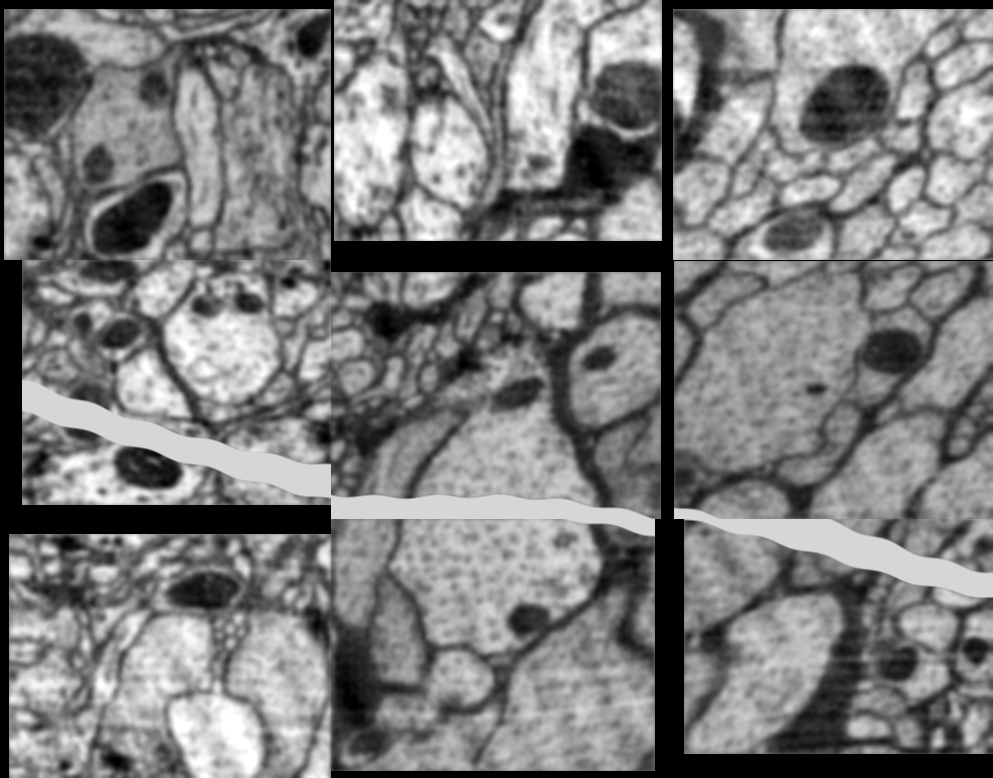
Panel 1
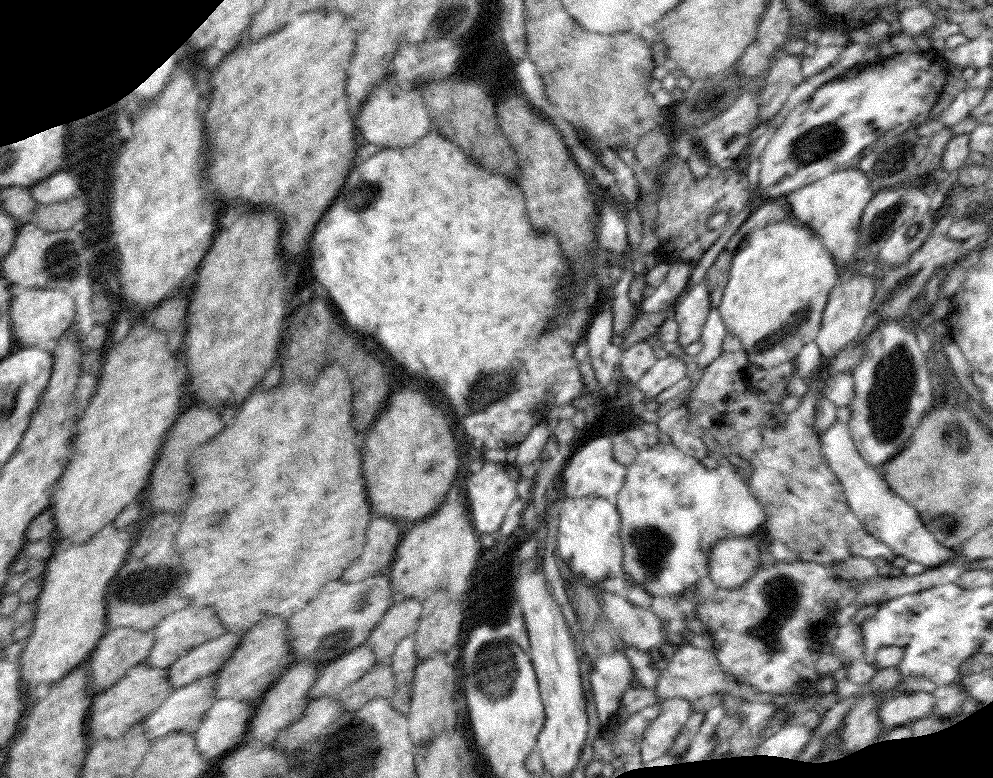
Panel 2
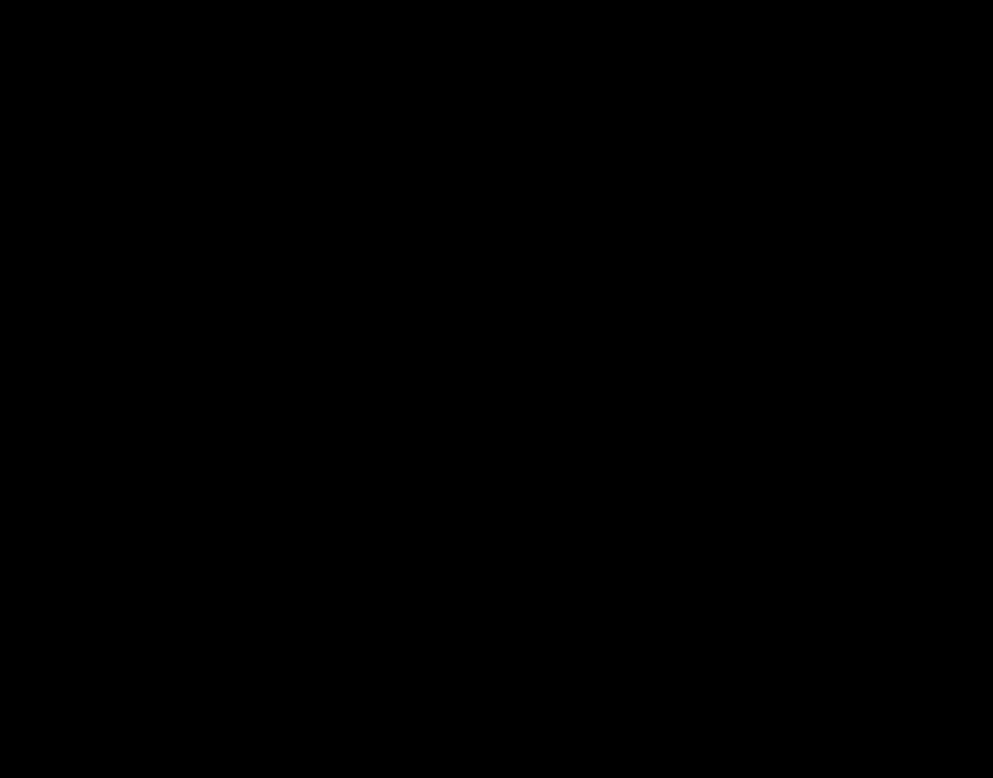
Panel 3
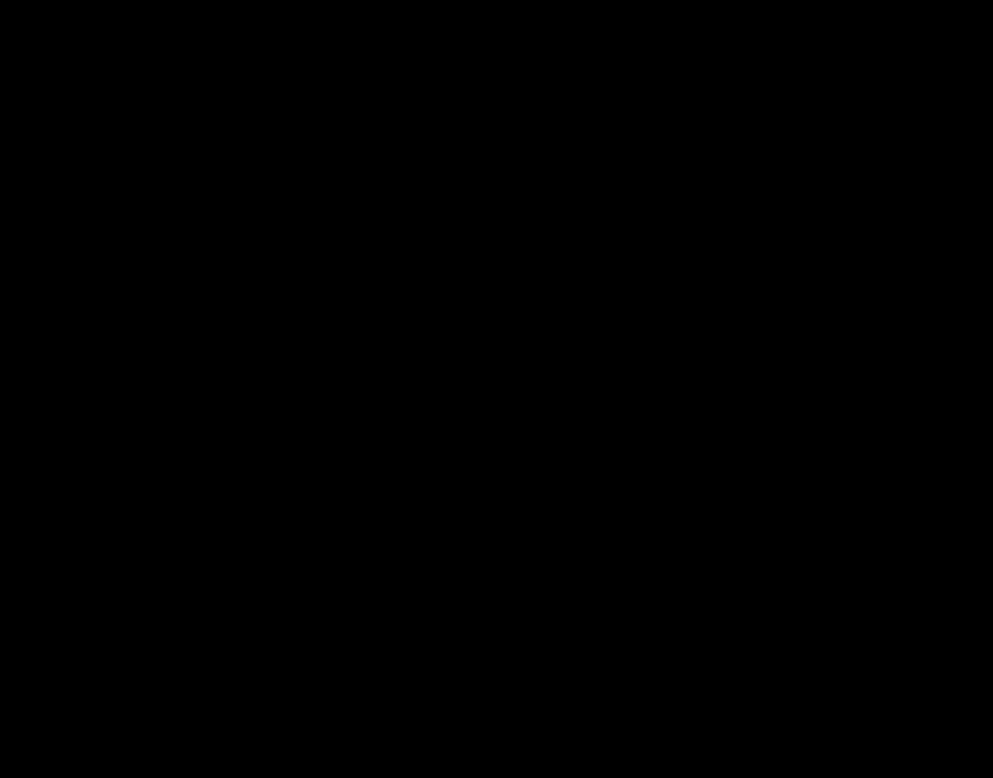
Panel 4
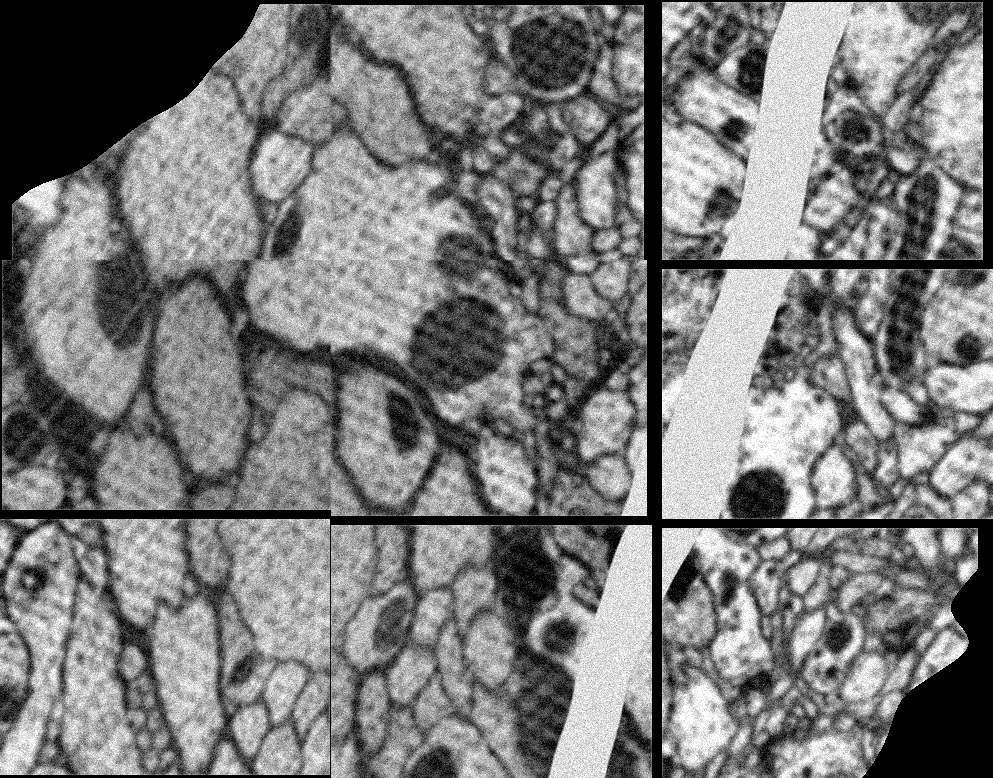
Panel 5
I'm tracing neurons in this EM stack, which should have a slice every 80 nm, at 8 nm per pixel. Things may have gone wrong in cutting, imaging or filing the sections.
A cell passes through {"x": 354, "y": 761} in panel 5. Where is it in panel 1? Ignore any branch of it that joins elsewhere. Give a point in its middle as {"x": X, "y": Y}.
{"x": 909, "y": 185}

